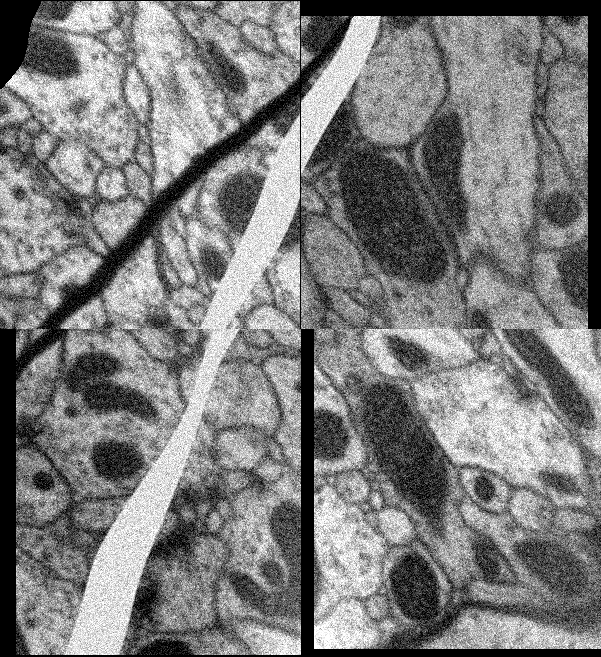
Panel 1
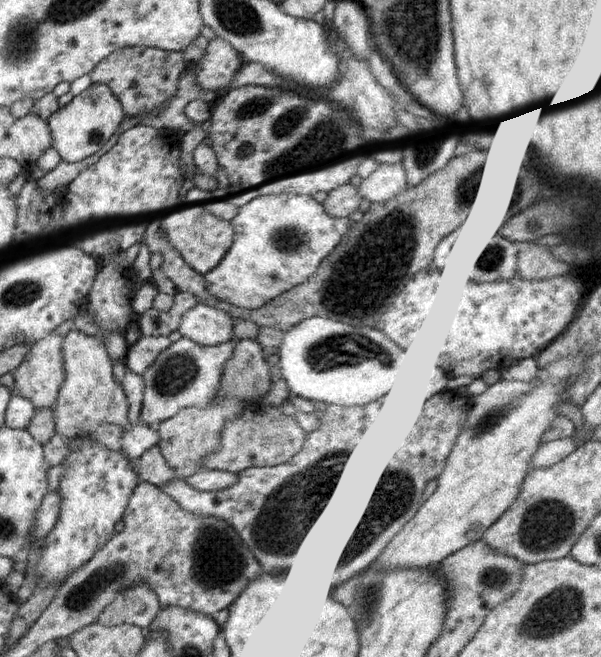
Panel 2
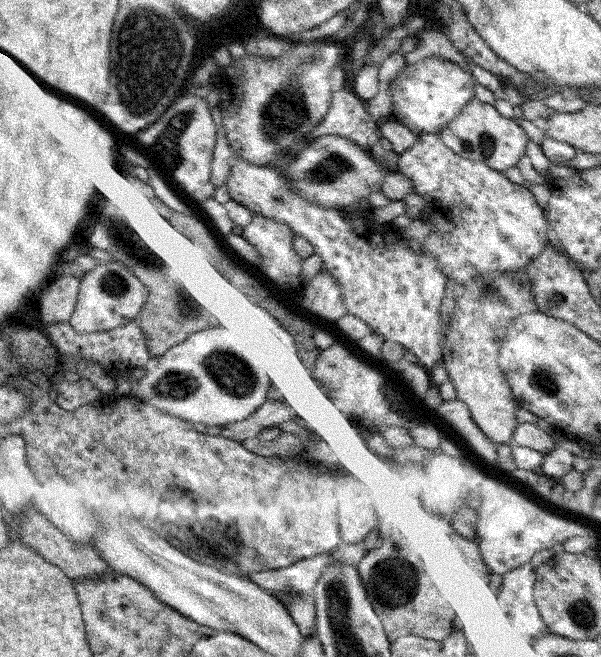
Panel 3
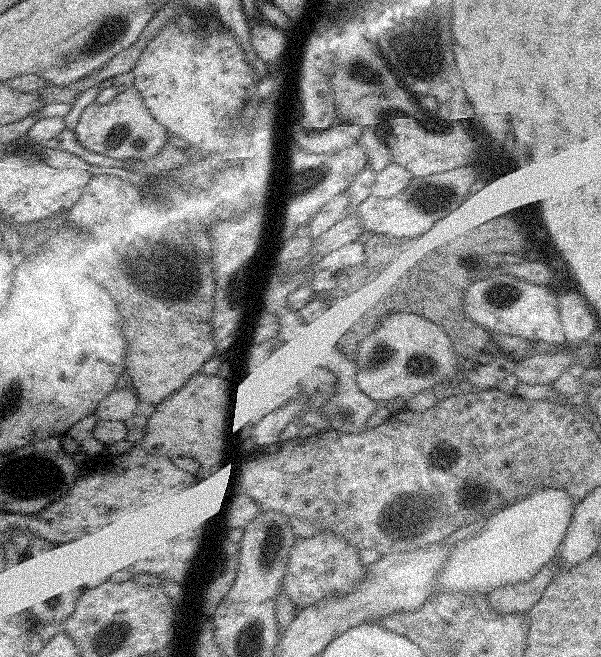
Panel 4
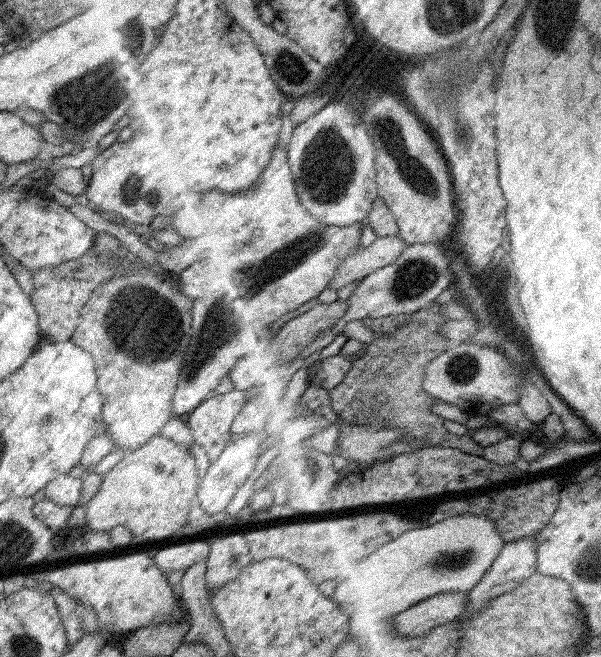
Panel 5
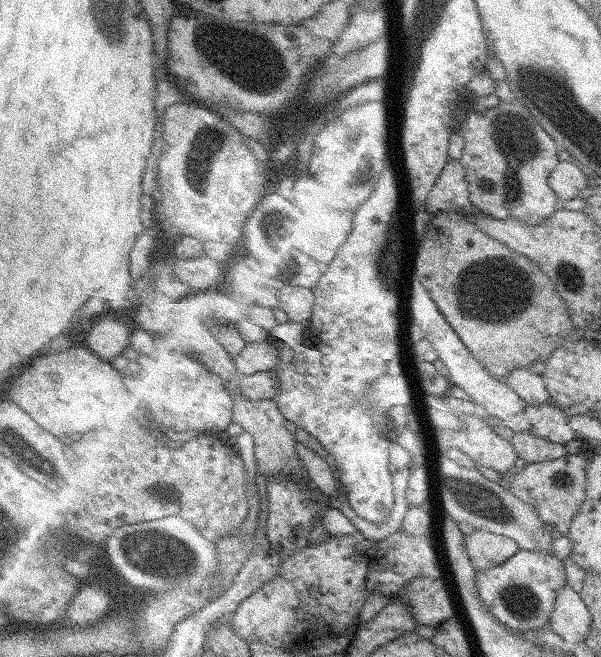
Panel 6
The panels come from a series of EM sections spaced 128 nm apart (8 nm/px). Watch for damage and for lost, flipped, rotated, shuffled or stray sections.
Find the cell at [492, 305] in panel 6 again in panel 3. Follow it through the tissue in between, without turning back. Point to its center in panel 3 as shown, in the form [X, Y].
[482, 313]

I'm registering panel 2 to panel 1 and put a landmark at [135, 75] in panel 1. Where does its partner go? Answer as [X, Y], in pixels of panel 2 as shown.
[24, 540]

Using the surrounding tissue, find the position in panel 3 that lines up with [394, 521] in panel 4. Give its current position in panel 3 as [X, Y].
[213, 532]

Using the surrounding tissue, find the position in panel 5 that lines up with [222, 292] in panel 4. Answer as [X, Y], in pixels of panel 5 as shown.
[188, 344]

